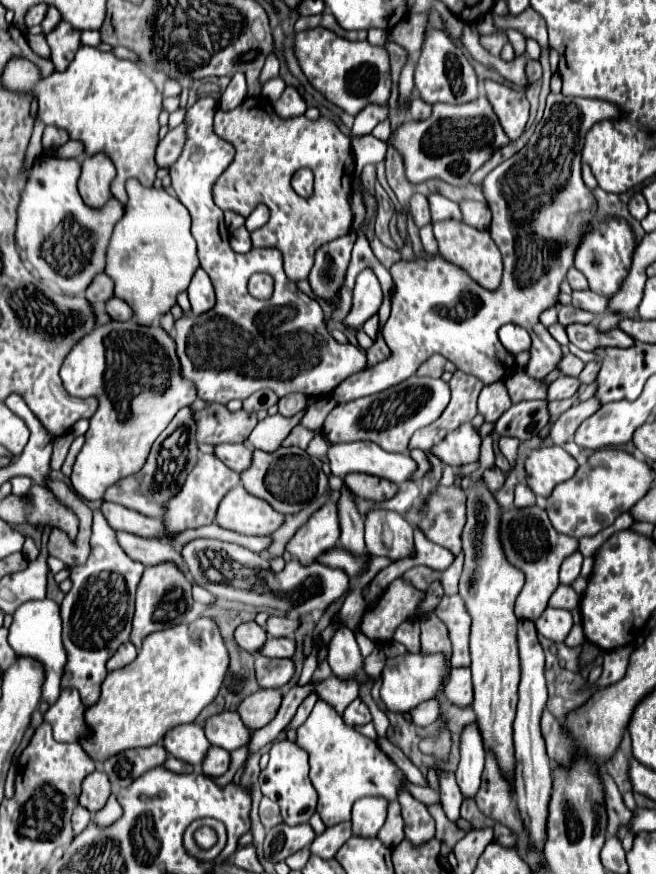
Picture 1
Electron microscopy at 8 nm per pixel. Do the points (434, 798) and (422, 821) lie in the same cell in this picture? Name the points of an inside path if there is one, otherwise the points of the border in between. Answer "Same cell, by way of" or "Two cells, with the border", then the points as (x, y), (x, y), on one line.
Two cells, with the border (406, 783), (407, 789), (410, 791), (410, 794), (412, 794), (412, 796), (414, 796), (416, 800), (423, 802), (428, 807)

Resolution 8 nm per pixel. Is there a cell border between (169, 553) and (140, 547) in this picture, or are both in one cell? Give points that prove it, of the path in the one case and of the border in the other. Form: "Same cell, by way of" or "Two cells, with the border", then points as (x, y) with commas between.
Same cell, by way of (155, 551)

